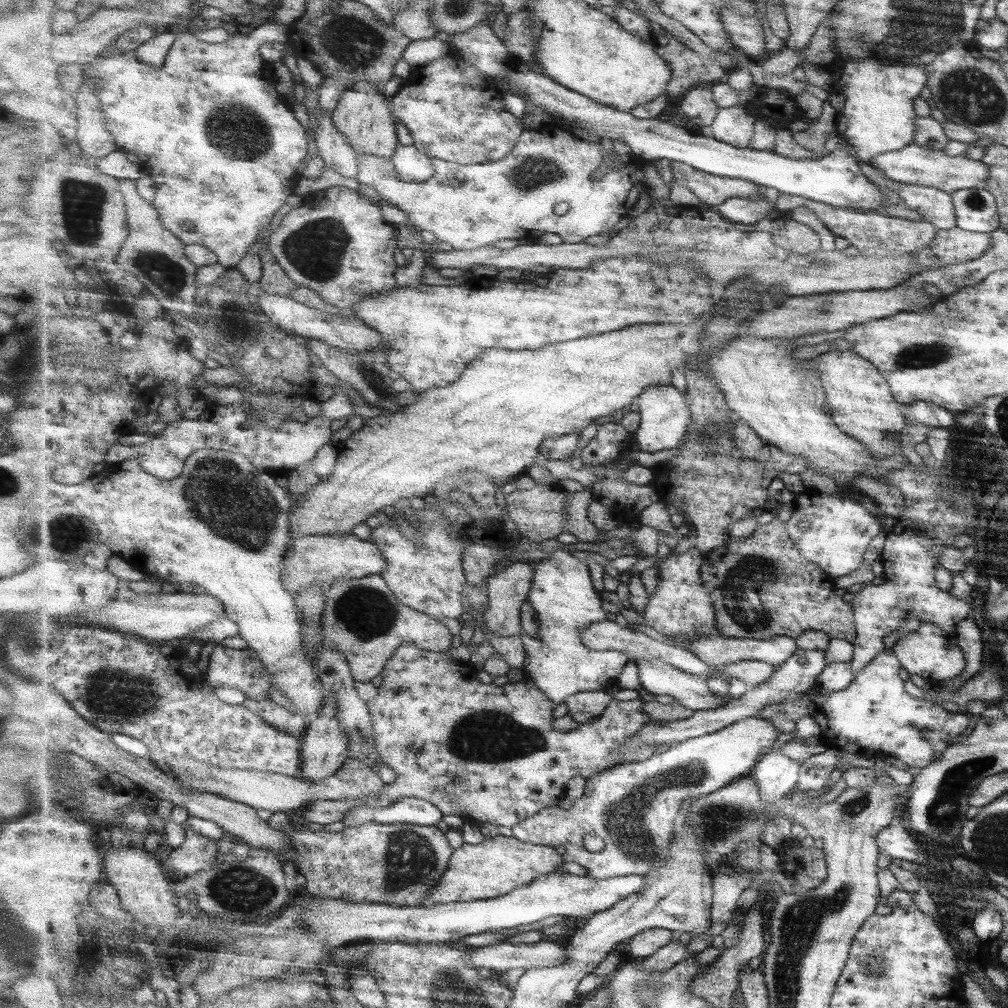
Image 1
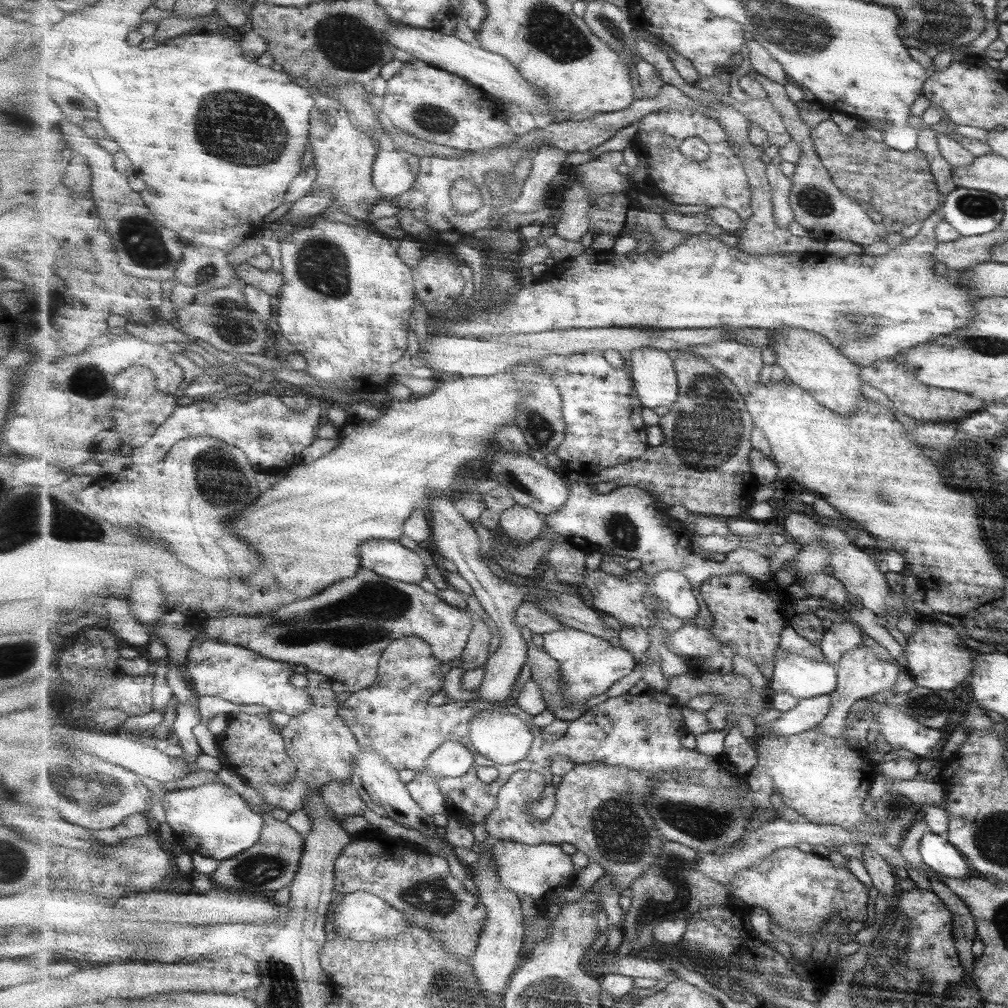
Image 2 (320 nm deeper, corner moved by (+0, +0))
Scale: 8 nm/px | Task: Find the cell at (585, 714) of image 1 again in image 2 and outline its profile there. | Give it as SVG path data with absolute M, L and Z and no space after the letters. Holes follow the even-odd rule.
M523 629L523 636L529 642L528 662L532 678L542 688L547 709L564 721L574 721L588 712L585 701L575 704L568 702L562 693L561 665L557 663L542 647L533 644L533 633Z

